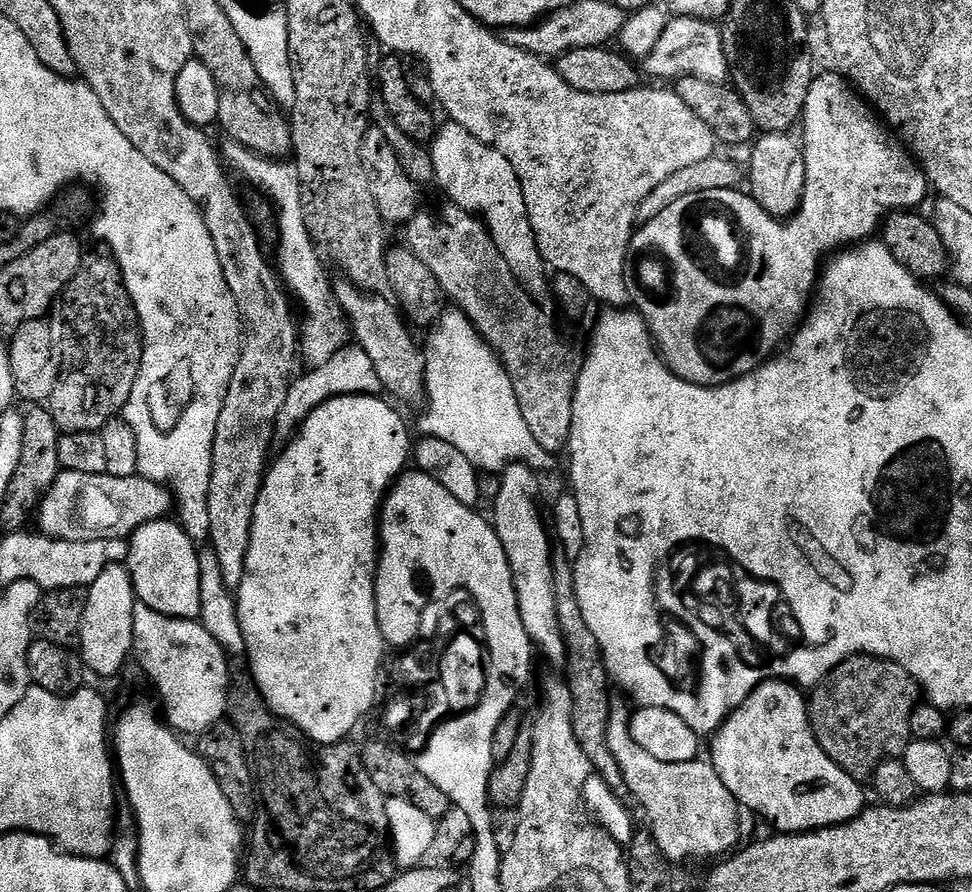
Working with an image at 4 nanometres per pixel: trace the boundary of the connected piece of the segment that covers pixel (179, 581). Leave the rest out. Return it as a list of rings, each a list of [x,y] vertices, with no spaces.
[[[165,518],[162,520],[151,520],[142,526],[138,526],[128,540],[126,567],[132,576],[132,588],[136,591],[137,601],[145,603],[146,606],[150,606],[151,610],[156,610],[159,614],[168,615],[170,618],[200,620],[200,552],[198,551],[197,541],[191,540],[175,519]]]

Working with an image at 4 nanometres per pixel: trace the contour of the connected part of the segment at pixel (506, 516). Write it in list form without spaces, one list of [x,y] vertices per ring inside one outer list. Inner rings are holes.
[[[509,463],[499,473],[500,489],[496,492],[496,501],[492,504],[490,523],[495,528],[498,538],[502,542],[502,550],[506,550],[506,558],[510,562],[514,590],[518,598],[518,610],[522,618],[522,626],[526,626],[526,634],[531,638],[535,651],[540,652],[552,664],[563,665],[568,659],[566,642],[562,630],[558,626],[558,606],[554,602],[554,582],[552,581],[552,558],[554,546],[550,541],[550,534],[544,530],[546,520],[540,517],[540,508],[536,505],[535,496],[540,492],[537,473],[524,463]]]

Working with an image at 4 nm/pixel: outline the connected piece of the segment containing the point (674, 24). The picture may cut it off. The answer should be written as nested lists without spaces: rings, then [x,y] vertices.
[[[676,16],[669,19],[658,44],[651,50],[648,57],[642,60],[645,73],[657,76],[657,81],[675,82],[684,76],[706,78],[719,84],[727,81],[730,76],[726,50],[724,49],[723,31],[711,20],[700,20],[698,17]]]

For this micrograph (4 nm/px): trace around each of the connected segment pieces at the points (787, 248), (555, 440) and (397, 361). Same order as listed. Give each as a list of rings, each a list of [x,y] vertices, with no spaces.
[[[831,71],[821,76],[819,73],[813,79],[810,94],[806,94],[802,147],[808,177],[799,208],[787,218],[771,216],[747,191],[737,190],[734,194],[734,202],[738,198],[740,216],[744,220],[744,224],[740,224],[744,232],[744,256],[726,256],[720,264],[704,266],[702,274],[692,268],[692,260],[688,260],[684,248],[680,248],[680,216],[684,216],[688,204],[698,204],[694,194],[678,198],[678,202],[666,206],[658,218],[641,223],[632,233],[624,267],[628,299],[631,307],[648,323],[648,331],[652,333],[661,360],[686,382],[703,388],[717,388],[719,384],[729,384],[759,368],[801,323],[813,299],[825,257],[847,249],[849,245],[867,241],[871,237],[868,235],[875,228],[877,231],[889,214],[916,210],[930,194],[924,169],[908,149],[881,123],[877,113],[858,95],[857,89],[839,71]]]
[[[445,203],[445,208],[437,216],[431,216],[424,210],[417,211],[403,229],[403,243],[426,266],[430,266],[430,274],[440,284],[441,293],[453,300],[451,302],[463,312],[476,328],[478,335],[484,339],[495,352],[497,358],[513,383],[514,394],[517,395],[519,409],[526,420],[527,429],[535,441],[545,451],[560,454],[567,449],[570,438],[570,426],[574,414],[574,394],[576,393],[577,369],[572,368],[572,360],[568,357],[568,348],[556,329],[556,324],[540,309],[541,305],[514,278],[514,274],[506,266],[502,254],[498,254],[498,246],[494,246],[488,227],[479,216],[462,210],[457,204]]]
[[[343,278],[333,283],[334,294],[349,322],[351,335],[355,343],[364,349],[370,362],[377,371],[381,389],[389,397],[394,396],[406,404],[416,404],[425,399],[425,356],[408,332],[407,323],[403,320],[397,307],[385,296],[376,296],[361,291],[350,281]]]

